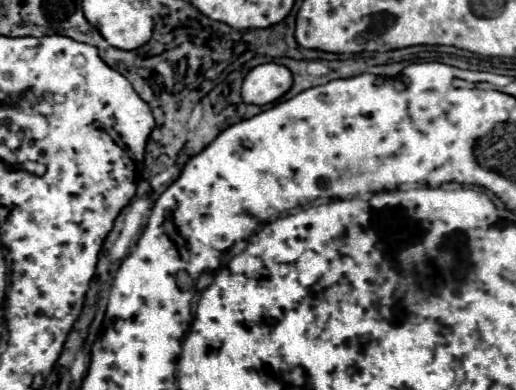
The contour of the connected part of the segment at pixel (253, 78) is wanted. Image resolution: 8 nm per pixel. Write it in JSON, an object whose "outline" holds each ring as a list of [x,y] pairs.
{"outline":[[[278,63],[254,67],[242,83],[242,101],[252,105],[268,105],[280,99],[292,87],[292,73]]]}

